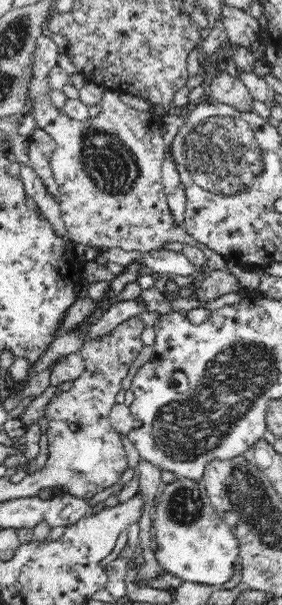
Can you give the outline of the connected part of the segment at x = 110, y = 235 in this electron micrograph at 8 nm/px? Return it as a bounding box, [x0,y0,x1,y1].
[29,35,227,270]

